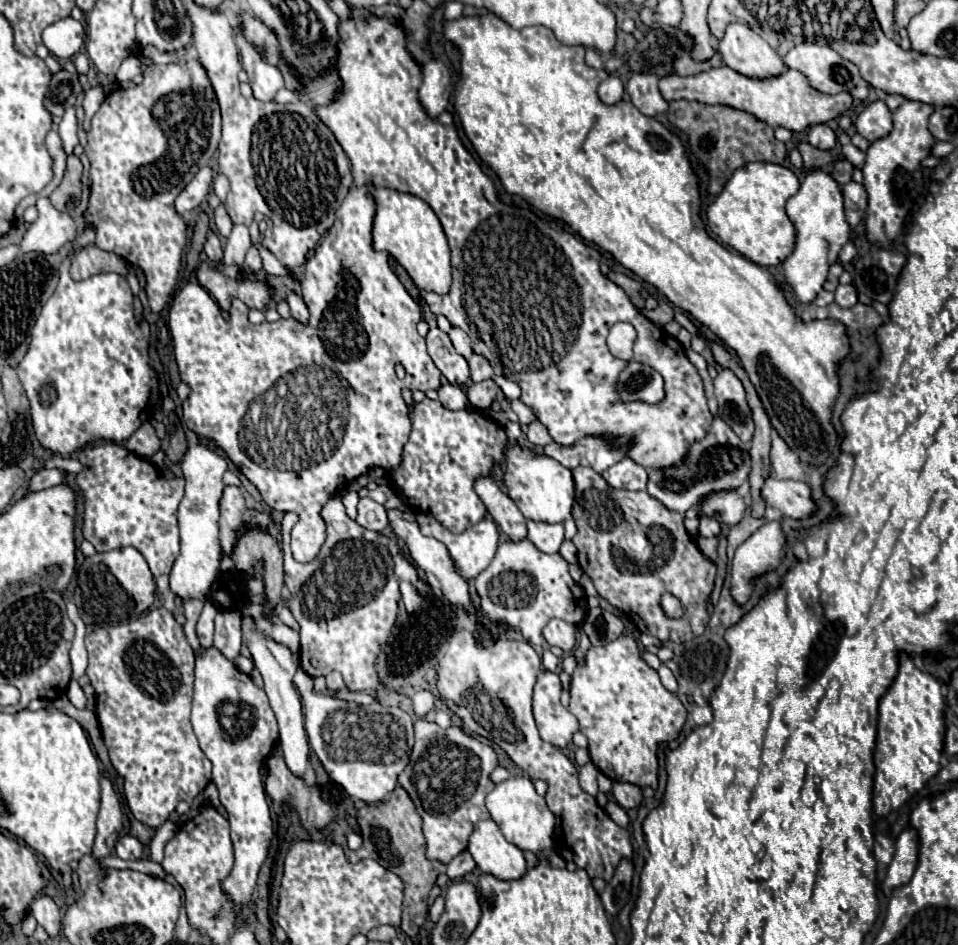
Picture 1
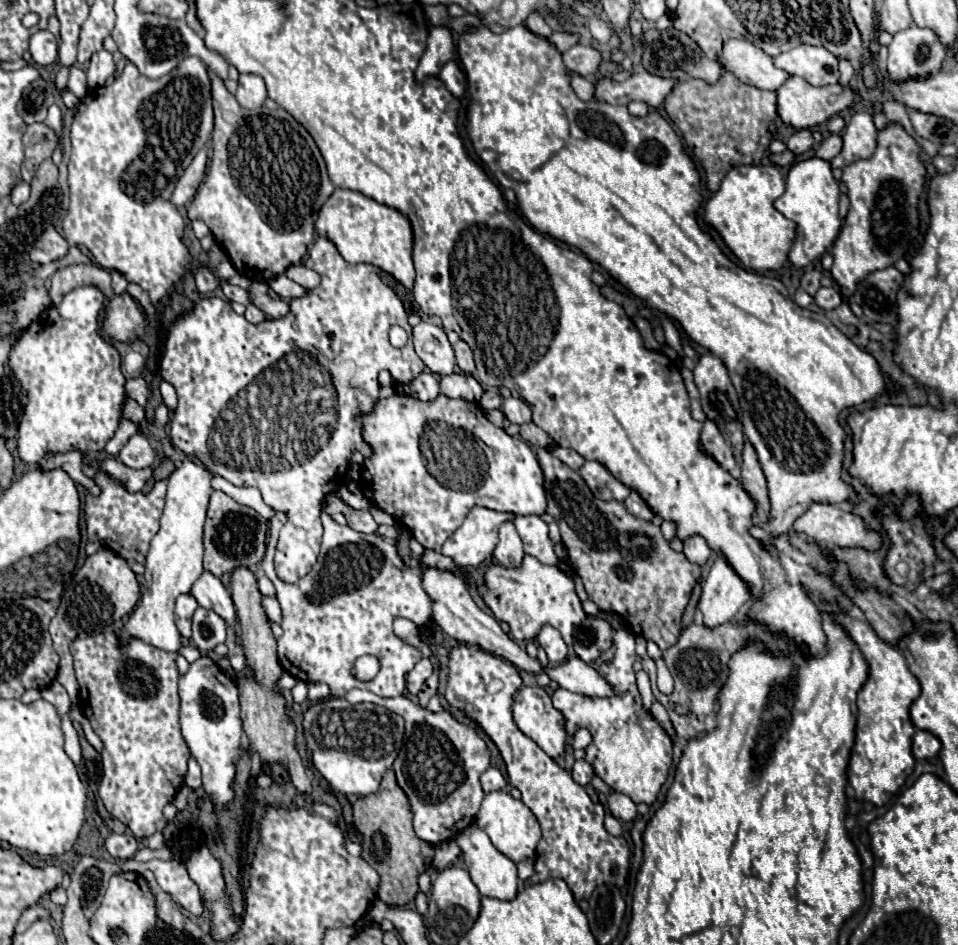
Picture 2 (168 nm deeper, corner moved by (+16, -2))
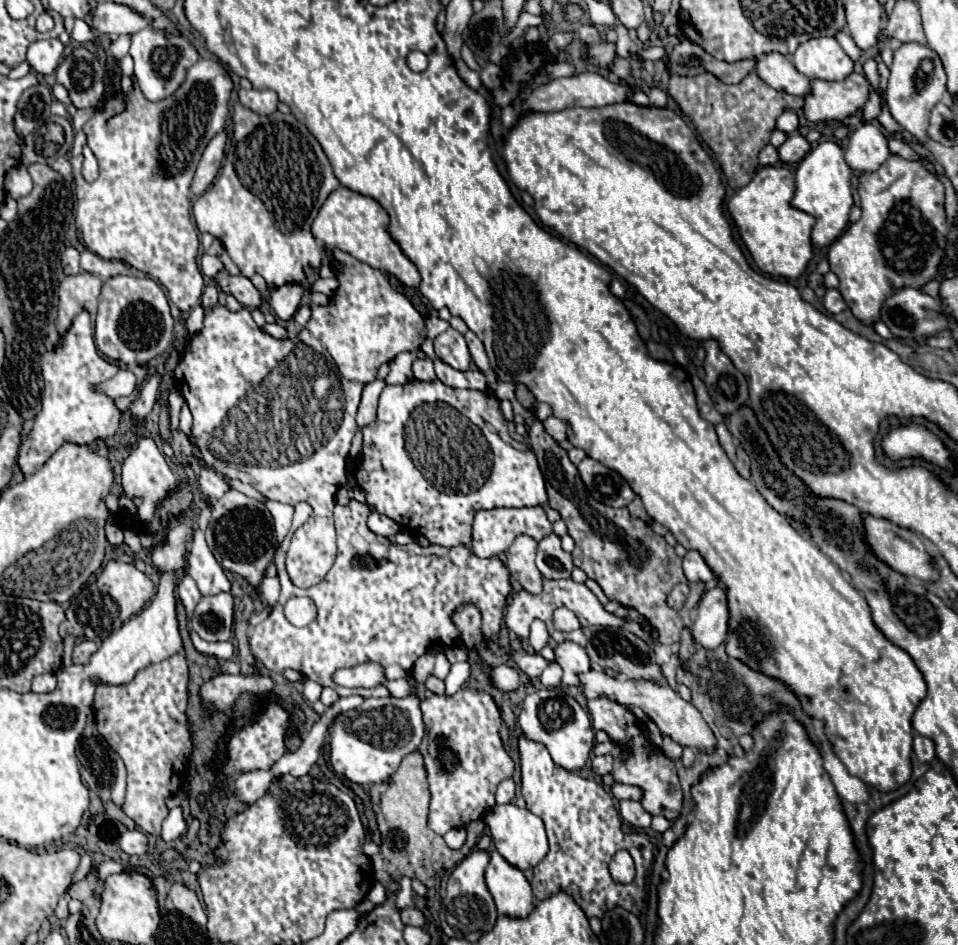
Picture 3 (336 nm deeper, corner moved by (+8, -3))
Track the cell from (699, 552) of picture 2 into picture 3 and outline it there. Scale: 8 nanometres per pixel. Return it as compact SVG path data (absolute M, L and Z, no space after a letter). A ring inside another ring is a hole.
M688 550L688 554L684 556L684 574L690 582L696 582L696 580L710 582L710 580L714 580L714 572L710 570L710 566L702 558L702 554L696 552L696 550Z

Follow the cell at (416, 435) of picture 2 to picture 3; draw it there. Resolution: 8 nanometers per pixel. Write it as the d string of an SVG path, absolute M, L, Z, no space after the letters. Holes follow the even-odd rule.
M412 380L402 386L386 386L380 394L378 418L364 430L362 462L356 472L360 488L366 492L368 506L392 518L396 524L408 524L422 532L430 544L460 546L472 540L472 520L478 510L504 508L532 508L548 502L544 476L532 448L510 438L506 420L500 412L498 400L490 392L454 390L436 382Z

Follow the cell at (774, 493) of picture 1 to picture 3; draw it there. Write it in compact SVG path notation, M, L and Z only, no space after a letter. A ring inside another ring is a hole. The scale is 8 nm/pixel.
M864 514L864 540L868 540L868 548L872 548L872 554L888 564L892 570L904 574L904 576L914 576L920 578L922 582L932 582L938 578L936 568L930 564L930 554L926 552L922 540L908 528L902 528L890 520L884 518L874 518L870 514ZM926 552L926 556L924 556Z

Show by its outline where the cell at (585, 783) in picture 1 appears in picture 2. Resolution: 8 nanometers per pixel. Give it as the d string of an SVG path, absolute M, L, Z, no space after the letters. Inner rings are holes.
M582 759L582 761L576 761L576 763L574 763L574 767L572 767L572 777L576 779L576 783L586 785L586 783L590 783L592 775L594 775L594 769L592 769L592 765L590 765L588 761Z

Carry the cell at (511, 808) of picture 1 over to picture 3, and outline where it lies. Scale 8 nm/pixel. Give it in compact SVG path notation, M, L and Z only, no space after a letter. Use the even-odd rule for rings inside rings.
M496 804L486 816L484 824L490 828L494 848L516 868L526 870L534 868L548 852L548 840L546 840L546 830L544 822L532 814L528 808L518 808L516 804Z

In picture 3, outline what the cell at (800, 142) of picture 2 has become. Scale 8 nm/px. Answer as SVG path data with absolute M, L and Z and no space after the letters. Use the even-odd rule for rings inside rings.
M802 134L788 136L788 140L778 148L782 162L800 162L810 152L810 142Z

